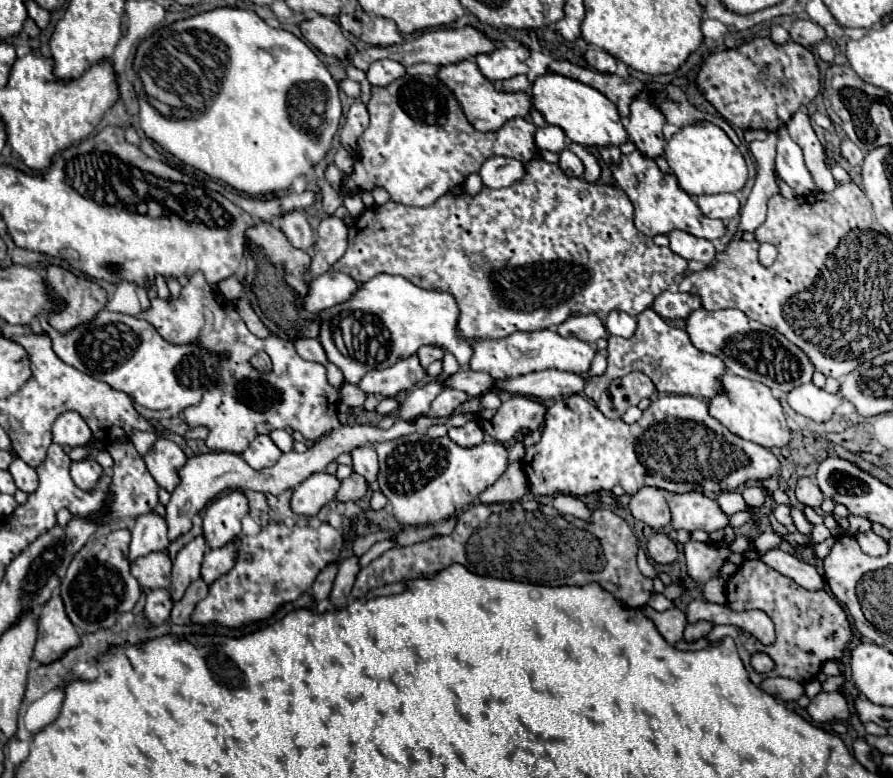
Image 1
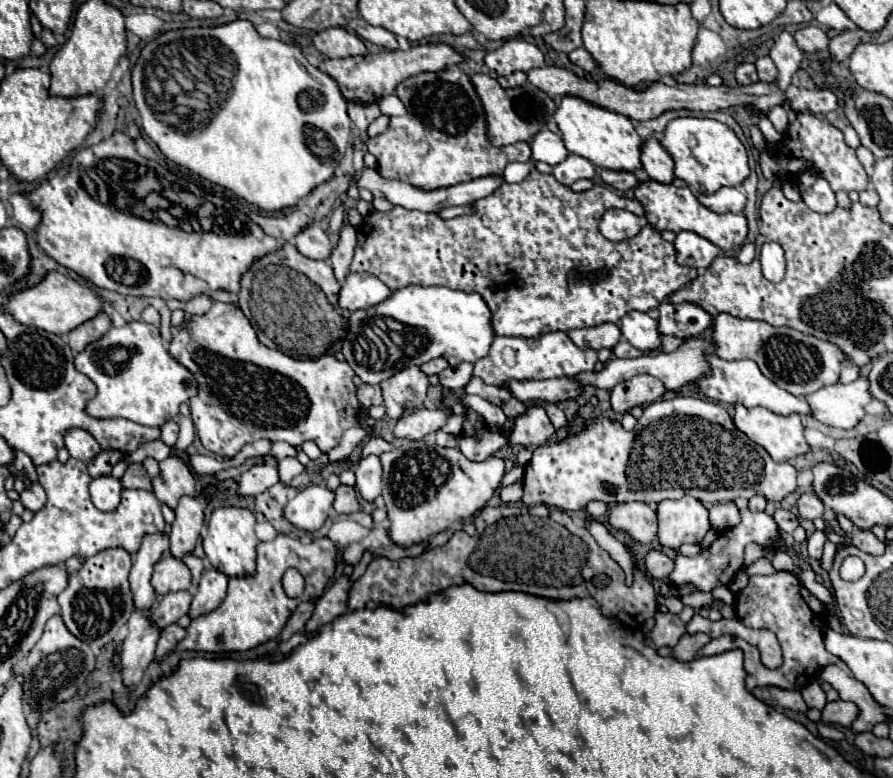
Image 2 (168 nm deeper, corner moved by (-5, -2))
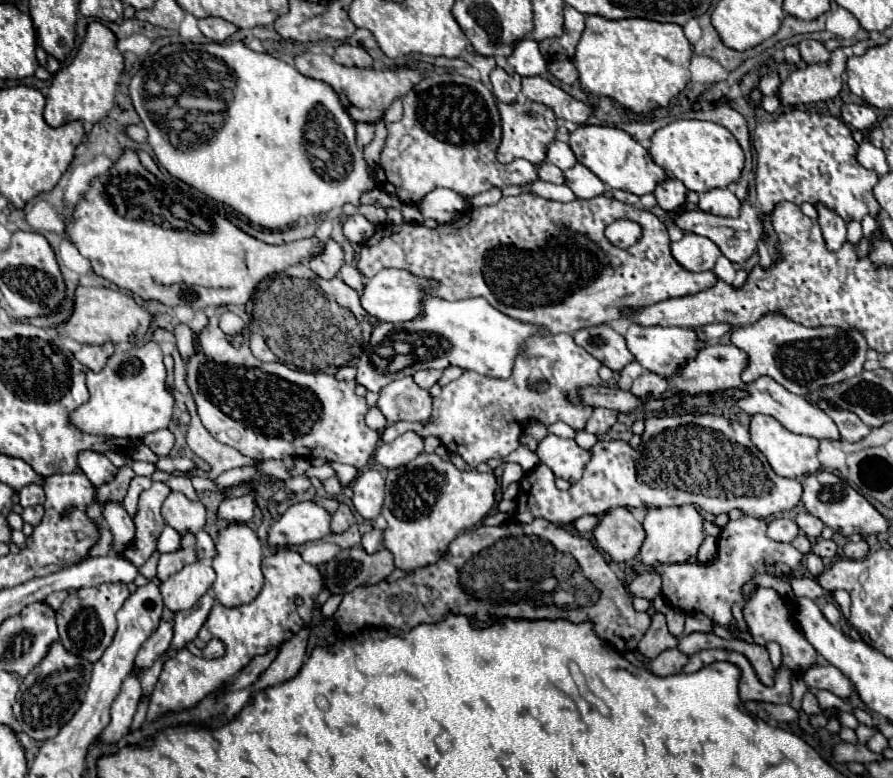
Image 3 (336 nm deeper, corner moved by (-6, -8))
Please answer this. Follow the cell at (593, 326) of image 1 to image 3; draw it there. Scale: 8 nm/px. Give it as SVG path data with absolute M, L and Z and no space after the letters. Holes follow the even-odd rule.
M609 325L579 329L573 339L577 341L577 345L581 345L587 353L591 353L613 371L621 371L627 363L633 361L633 355L625 345L623 335L613 331Z

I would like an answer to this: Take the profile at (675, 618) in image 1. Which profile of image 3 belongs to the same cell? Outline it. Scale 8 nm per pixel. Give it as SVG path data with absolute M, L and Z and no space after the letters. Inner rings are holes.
M655 611L653 613L653 621L651 621L651 627L647 629L647 633L643 635L641 643L639 643L639 651L649 657L649 659L655 659L659 653L663 653L665 649L673 649L677 647L679 639L673 637L667 629L667 623L665 623L665 615Z

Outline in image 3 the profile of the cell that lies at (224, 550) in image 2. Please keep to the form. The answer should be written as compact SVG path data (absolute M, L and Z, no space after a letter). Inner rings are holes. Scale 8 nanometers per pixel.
M229 523L225 529L219 531L215 541L217 541L215 545L217 555L213 557L213 569L217 573L217 579L213 583L213 591L217 601L227 607L237 607L253 601L263 587L263 575L261 575L263 549L257 533L245 523Z

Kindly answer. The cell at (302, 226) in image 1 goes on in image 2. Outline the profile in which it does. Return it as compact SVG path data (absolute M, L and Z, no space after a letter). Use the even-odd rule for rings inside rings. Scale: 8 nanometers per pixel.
M318 223L308 225L298 237L296 237L296 247L302 255L310 257L310 259L322 259L328 261L330 253L332 253L332 243L328 239L328 235L322 231L322 227Z

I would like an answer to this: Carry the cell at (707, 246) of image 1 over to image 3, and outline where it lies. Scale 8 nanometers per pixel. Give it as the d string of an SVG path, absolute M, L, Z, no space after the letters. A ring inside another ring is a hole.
M685 233L685 237L671 245L675 261L687 271L711 271L717 257L721 255L719 247L707 237Z

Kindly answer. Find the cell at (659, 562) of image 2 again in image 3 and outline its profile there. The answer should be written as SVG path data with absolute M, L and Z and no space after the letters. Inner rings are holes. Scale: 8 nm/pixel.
M653 569L637 575L631 583L629 583L629 593L637 595L637 597L645 597L649 601L655 599L655 595L661 593L661 575L655 573Z

